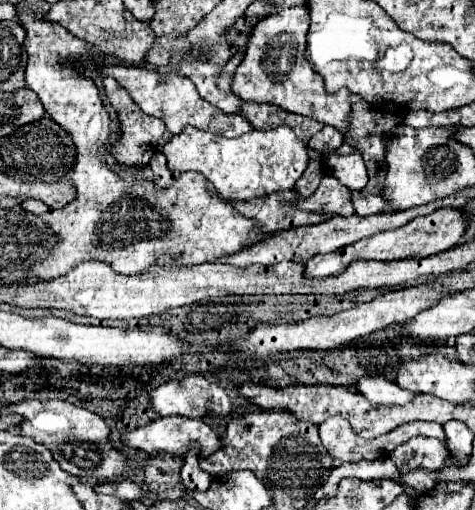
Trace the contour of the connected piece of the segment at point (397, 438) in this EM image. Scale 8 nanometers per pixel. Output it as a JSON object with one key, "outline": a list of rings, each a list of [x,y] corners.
{"outline":[[[330,417],[326,419],[324,423],[320,423],[320,439],[322,439],[322,445],[326,447],[326,451],[330,453],[330,457],[334,459],[334,467],[340,467],[344,463],[358,463],[358,461],[374,461],[374,459],[386,459],[398,445],[406,443],[408,439],[416,437],[416,435],[426,435],[426,437],[436,437],[444,443],[444,431],[442,431],[442,425],[438,423],[430,423],[430,421],[412,421],[412,423],[404,423],[402,427],[396,427],[394,431],[390,433],[384,433],[376,439],[362,439],[352,427],[350,423],[346,423],[346,419],[342,417]]]}

